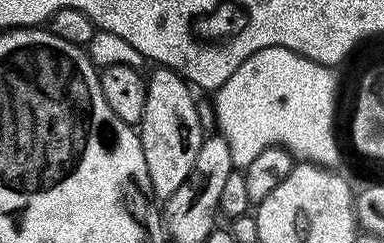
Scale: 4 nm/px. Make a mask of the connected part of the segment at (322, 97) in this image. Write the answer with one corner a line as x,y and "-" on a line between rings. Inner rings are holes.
268,47
267,49
259,49
251,57
247,57
243,61
243,65
239,65
239,69
235,69
235,73
231,73
231,77
227,77
227,81
223,81
223,85
212,96
213,99
213,115
217,118
216,130
227,141
228,148
231,149
231,161
234,168
244,169
251,165
251,161
255,161
255,157
259,157
259,153
263,153
269,147
280,147
282,151
289,152
294,160
301,163
312,163
319,167
336,168
338,165
337,158
340,157
341,151
337,148
337,135
333,132
333,114
337,111
337,75
332,66
316,63
307,57
303,57
299,53
295,53
286,47

